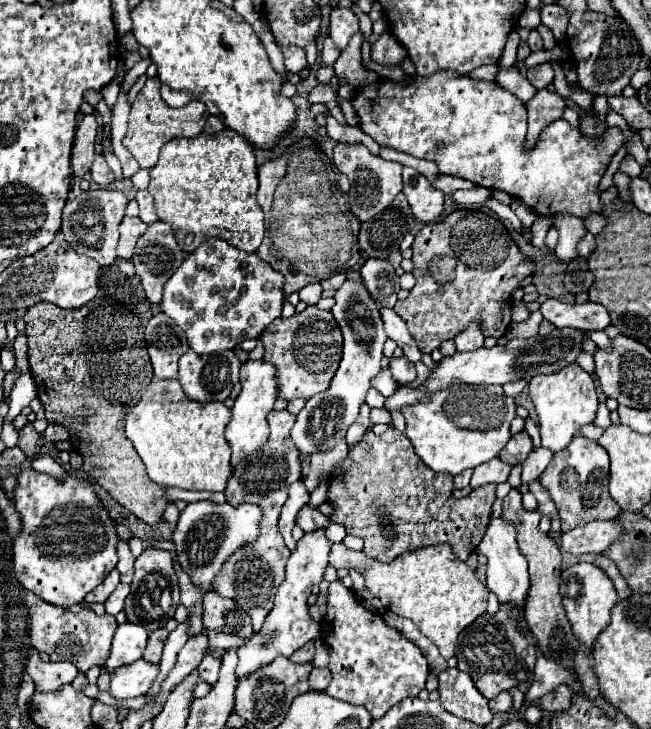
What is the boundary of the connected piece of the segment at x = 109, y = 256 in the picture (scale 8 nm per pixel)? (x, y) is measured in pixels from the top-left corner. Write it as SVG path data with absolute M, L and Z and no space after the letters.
M85 190L75 200L67 200L63 208L63 224L61 234L71 244L71 248L83 256L91 256L101 266L109 266L117 258L117 238L119 238L119 222L125 216L127 196L121 190Z

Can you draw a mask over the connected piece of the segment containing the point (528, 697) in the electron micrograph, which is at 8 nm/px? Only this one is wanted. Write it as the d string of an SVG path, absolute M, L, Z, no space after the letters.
M539 656L537 666L535 666L535 680L529 688L529 692L525 694L525 706L537 702L539 698L543 698L547 692L553 692L555 686L559 684L567 684L569 674L565 668L561 668L557 662Z

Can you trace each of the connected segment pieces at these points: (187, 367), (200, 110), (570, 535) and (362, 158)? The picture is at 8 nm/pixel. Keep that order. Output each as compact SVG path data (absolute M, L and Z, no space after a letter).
M189 350L179 358L179 382L191 400L223 402L239 382L239 366L233 350L207 356Z
M157 76L147 78L137 100L131 104L129 132L123 140L123 144L129 148L129 152L135 156L135 160L139 162L141 168L151 168L157 162L159 150L165 142L169 142L171 138L195 138L195 136L199 136L203 132L207 118L209 118L207 106L199 100L193 100L191 104L177 108L177 110L169 108L159 94L159 78Z
M619 518L587 522L573 528L571 532L561 534L561 552L569 552L575 556L585 552L603 554L615 540L619 540L619 534L623 534Z
M339 142L335 146L335 152L333 152L333 162L339 168L339 172L343 172L351 182L349 204L351 204L351 212L361 222L365 222L371 216L375 216L377 212L385 210L403 188L401 186L401 170L403 170L403 166L399 162L387 162L387 160L371 154L369 148L363 146L363 144Z

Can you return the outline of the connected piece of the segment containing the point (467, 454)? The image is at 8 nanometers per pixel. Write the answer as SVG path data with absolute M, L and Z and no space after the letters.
M455 384L453 388L431 394L415 406L401 410L407 422L409 436L417 456L433 470L445 474L459 474L467 468L477 468L493 460L511 438L509 424L515 418L515 400L503 392L501 386L469 386Z

